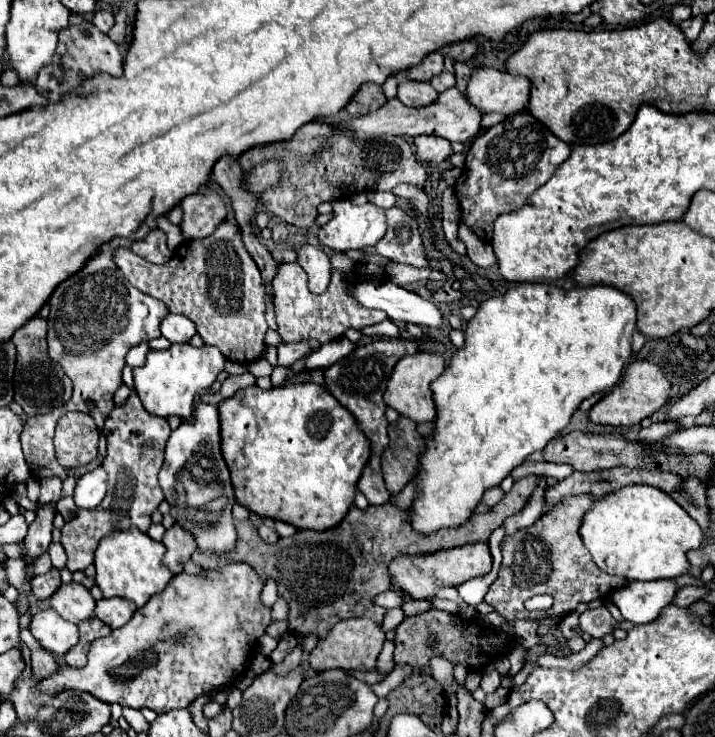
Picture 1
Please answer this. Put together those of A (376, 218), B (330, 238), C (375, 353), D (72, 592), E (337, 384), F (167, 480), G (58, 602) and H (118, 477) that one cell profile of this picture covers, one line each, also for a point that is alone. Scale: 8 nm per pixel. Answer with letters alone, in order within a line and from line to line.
A B
C E
D G
F
H

